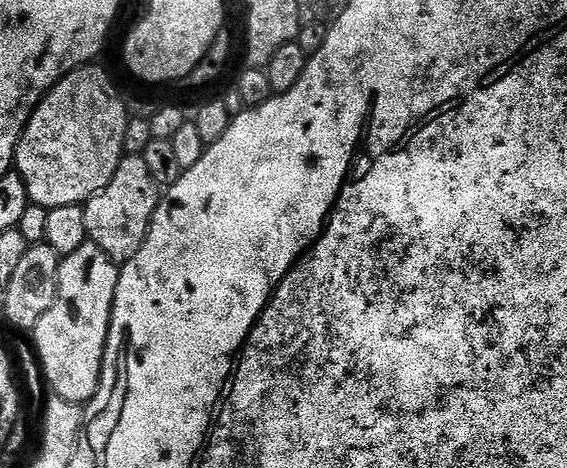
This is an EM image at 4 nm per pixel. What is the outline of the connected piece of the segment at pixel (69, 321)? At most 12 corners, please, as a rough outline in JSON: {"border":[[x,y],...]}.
{"border":[[93,242],[38,320],[53,391],[96,395],[119,279]]}

